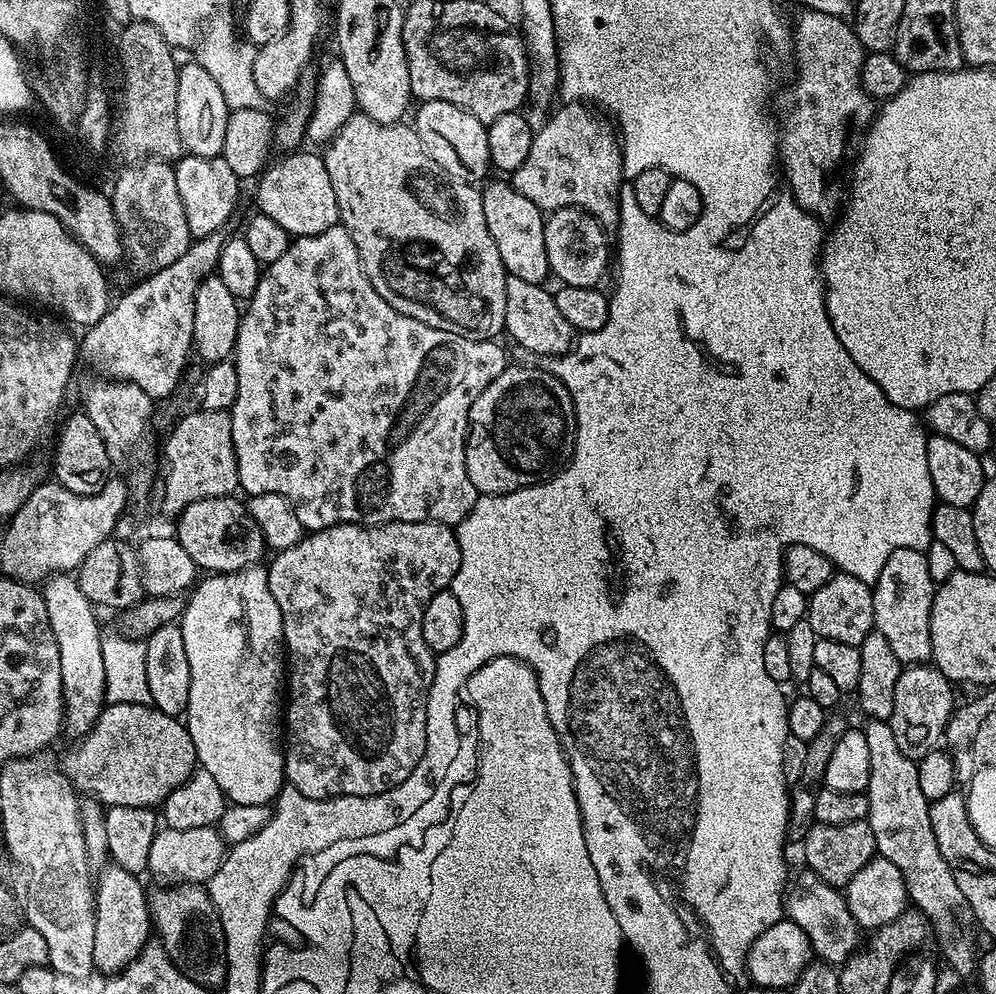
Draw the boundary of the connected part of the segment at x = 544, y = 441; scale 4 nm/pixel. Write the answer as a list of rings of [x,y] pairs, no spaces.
[[[509,363],[470,406],[468,438],[464,442],[466,474],[470,482],[474,482],[477,493],[505,496],[508,492],[529,488],[532,484],[542,484],[555,476],[572,459],[575,445],[574,402],[564,383],[547,367],[531,368],[528,364]]]

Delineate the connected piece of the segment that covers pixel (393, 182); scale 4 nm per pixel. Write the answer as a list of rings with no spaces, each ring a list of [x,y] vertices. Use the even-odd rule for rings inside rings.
[[[359,110],[341,126],[322,155],[326,174],[330,174],[330,182],[334,182],[340,224],[350,234],[374,290],[378,290],[394,310],[418,322],[426,322],[426,326],[469,336],[472,340],[499,337],[504,332],[509,275],[504,271],[502,258],[498,258],[498,246],[494,246],[490,230],[486,230],[481,189],[446,174],[446,170],[426,154],[426,146],[422,146],[422,138],[418,138],[411,123],[374,122],[374,118]]]

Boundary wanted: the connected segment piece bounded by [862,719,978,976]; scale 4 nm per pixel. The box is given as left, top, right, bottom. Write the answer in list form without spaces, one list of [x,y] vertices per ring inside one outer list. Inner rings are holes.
[[[886,720],[867,721],[862,731],[866,746],[870,749],[870,774],[868,775],[868,818],[871,830],[874,832],[874,841],[877,843],[876,851],[898,870],[902,870],[902,878],[908,883],[908,899],[921,912],[923,919],[930,925],[934,933],[934,940],[940,943],[940,952],[944,960],[960,976],[968,976],[977,971],[978,951],[972,945],[972,932],[964,924],[973,923],[972,912],[968,909],[966,898],[962,890],[958,890],[958,882],[954,882],[952,865],[947,858],[938,850],[938,838],[934,838],[934,826],[930,826],[930,800],[925,796],[924,788],[918,786],[917,761],[906,758],[902,750],[898,750],[898,742],[894,739],[894,730]]]

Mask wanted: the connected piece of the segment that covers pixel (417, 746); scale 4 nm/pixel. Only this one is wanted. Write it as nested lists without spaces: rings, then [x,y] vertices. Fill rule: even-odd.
[[[395,520],[389,524],[374,524],[371,526],[362,524],[335,524],[329,528],[324,528],[320,532],[305,534],[294,546],[290,546],[281,552],[276,552],[273,557],[272,564],[269,563],[267,565],[268,581],[270,582],[270,594],[274,594],[274,602],[278,602],[278,610],[282,610],[286,668],[290,673],[286,680],[286,751],[284,752],[284,774],[287,783],[291,787],[297,788],[306,798],[333,800],[335,796],[377,796],[388,791],[389,788],[406,782],[406,778],[410,778],[414,766],[418,766],[418,762],[426,750],[426,698],[428,697],[430,686],[434,682],[434,670],[436,669],[436,656],[430,650],[430,646],[426,646],[426,638],[422,638],[422,614],[426,610],[430,598],[434,598],[434,594],[445,591],[451,585],[452,579],[458,574],[458,570],[460,569],[460,543],[455,531],[449,525],[437,524],[434,520],[427,520],[426,522],[398,522]]]

